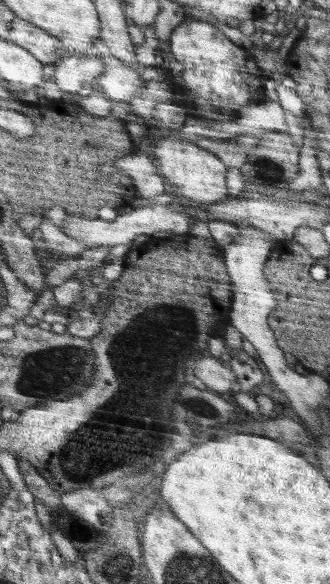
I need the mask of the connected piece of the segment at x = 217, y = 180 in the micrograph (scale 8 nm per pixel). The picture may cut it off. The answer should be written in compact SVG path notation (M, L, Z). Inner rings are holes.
M175 135L159 136L151 147L154 159L158 161L157 173L160 174L164 180L176 186L178 191L177 199L189 198L196 199L201 206L213 206L222 199L228 199L228 189L226 189L226 165L212 153L196 147L192 143L180 141L180 138L175 138Z

